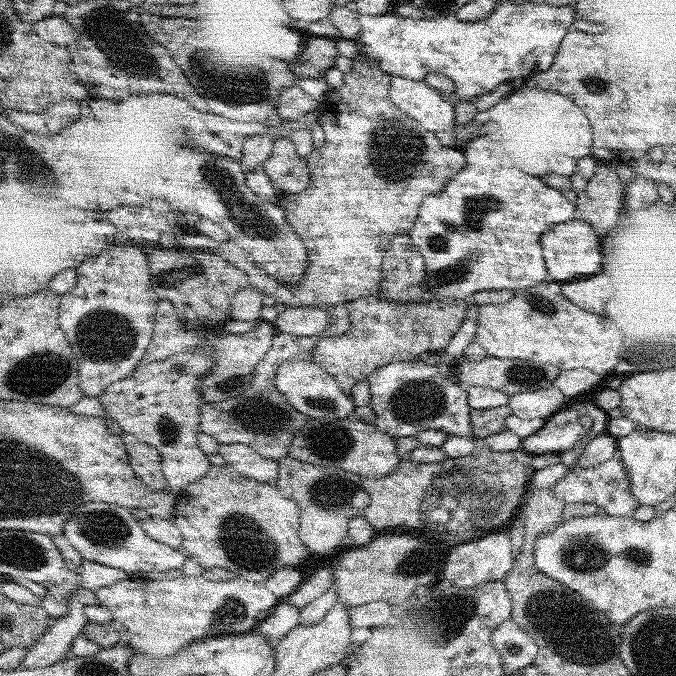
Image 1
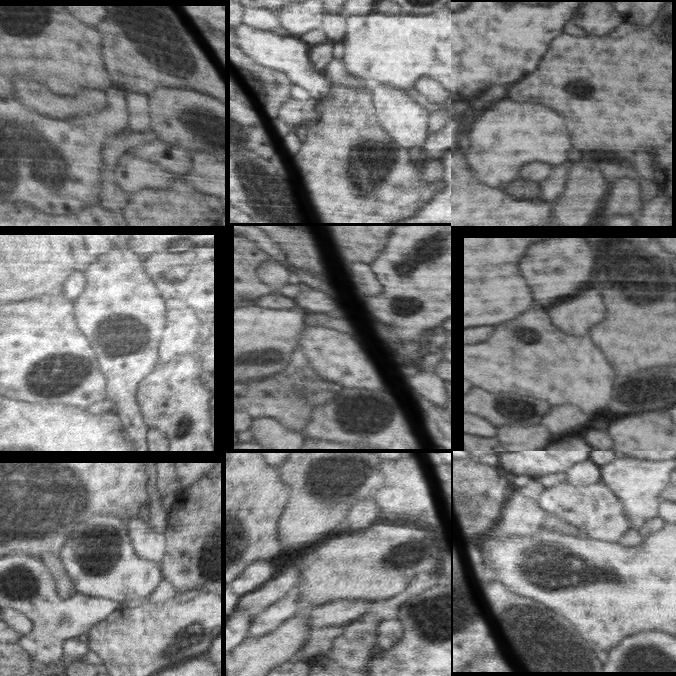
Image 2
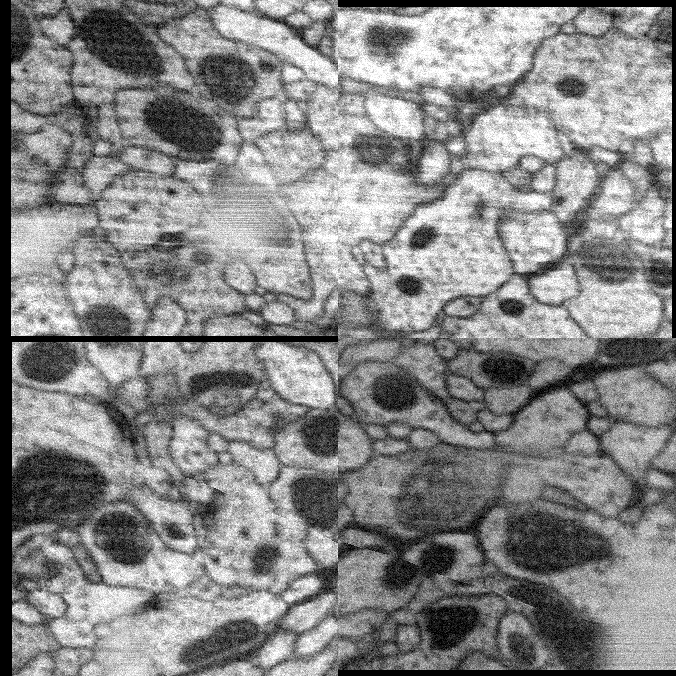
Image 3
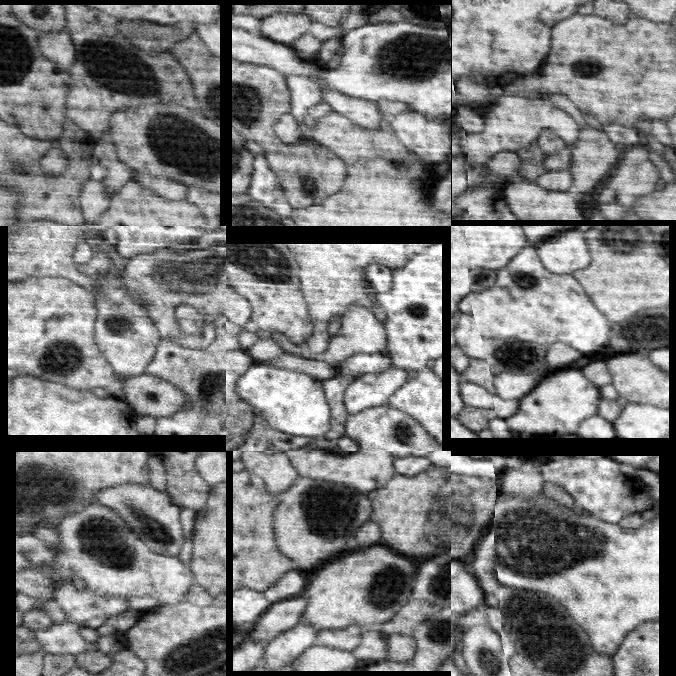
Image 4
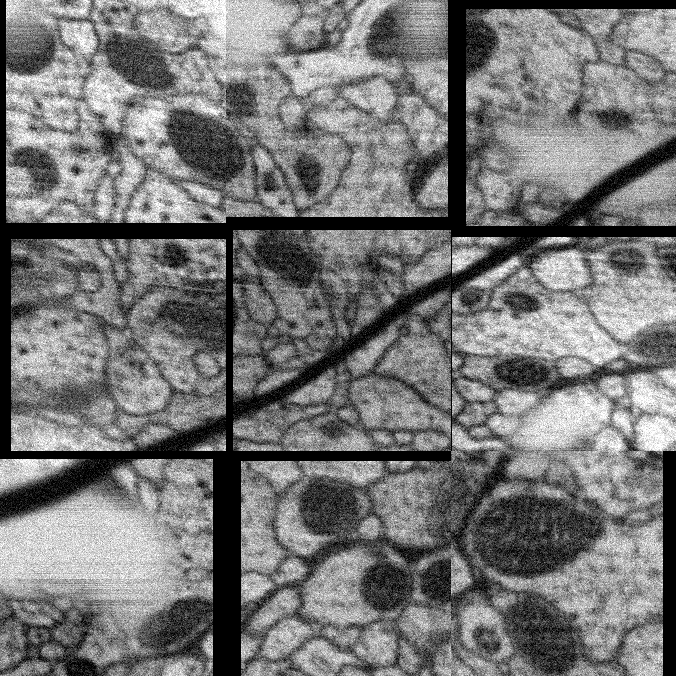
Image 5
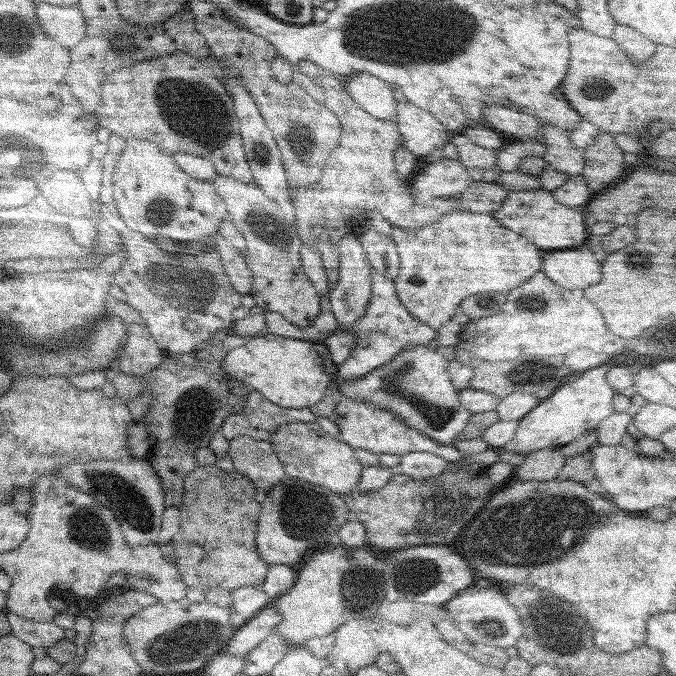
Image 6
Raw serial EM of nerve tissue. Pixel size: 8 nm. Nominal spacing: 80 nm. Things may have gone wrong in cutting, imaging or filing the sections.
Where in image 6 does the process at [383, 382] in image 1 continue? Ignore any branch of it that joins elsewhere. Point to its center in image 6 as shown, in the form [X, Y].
[367, 427]

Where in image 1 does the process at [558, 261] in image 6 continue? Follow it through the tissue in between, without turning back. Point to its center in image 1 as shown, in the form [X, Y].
[591, 295]

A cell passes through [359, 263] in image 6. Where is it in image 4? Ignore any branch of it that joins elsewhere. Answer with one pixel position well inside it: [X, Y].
[360, 332]

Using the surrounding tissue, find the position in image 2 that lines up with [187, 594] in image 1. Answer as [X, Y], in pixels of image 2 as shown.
[156, 618]

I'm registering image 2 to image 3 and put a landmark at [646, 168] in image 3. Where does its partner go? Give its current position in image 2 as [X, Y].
[656, 168]

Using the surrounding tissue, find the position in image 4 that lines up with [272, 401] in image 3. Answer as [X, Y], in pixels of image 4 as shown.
[268, 431]

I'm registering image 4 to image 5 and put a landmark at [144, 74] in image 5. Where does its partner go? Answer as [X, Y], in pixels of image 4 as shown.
[122, 80]

